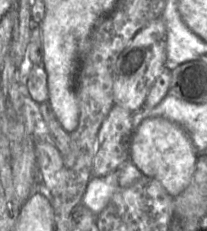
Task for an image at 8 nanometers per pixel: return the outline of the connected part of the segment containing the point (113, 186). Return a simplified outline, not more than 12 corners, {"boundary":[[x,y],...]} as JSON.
{"boundary":[[119,169],[91,177],[82,204],[99,215],[120,188]]}

